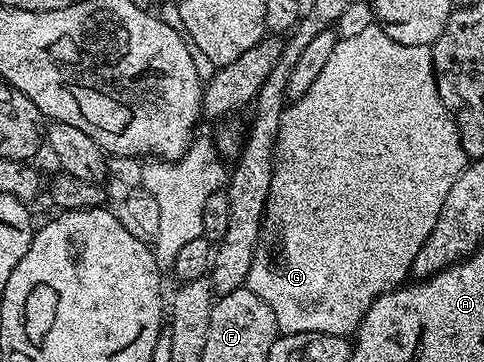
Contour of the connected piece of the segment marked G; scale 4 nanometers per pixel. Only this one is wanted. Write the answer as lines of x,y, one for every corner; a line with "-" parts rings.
377,24
362,26
359,36
341,38
323,72
315,79
315,84
307,88
300,98
290,101
281,114
281,127
275,143
275,161
269,200
265,204
264,229
273,237
273,242
281,246
272,254
265,248
258,249
251,264
251,272
247,276
245,286
271,312
275,312
275,324
281,334
298,334
299,332
319,332
340,338
356,335
357,326
363,320
367,308
380,294
396,290
410,277
415,256
419,256
419,248
431,236
431,228
435,228
435,220
439,220
439,208
443,208
443,200
447,200
447,192
451,192
451,184
459,180
467,165
465,149
457,131
457,122
443,104
437,91
437,77
433,75
433,51
427,46
408,46
399,44
387,36
387,32

